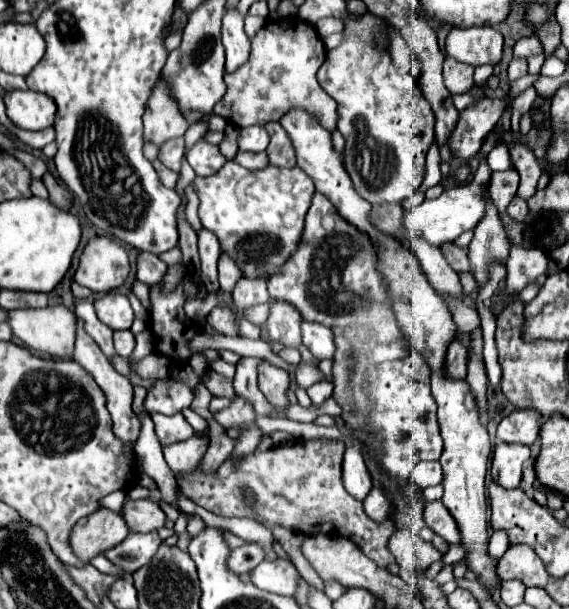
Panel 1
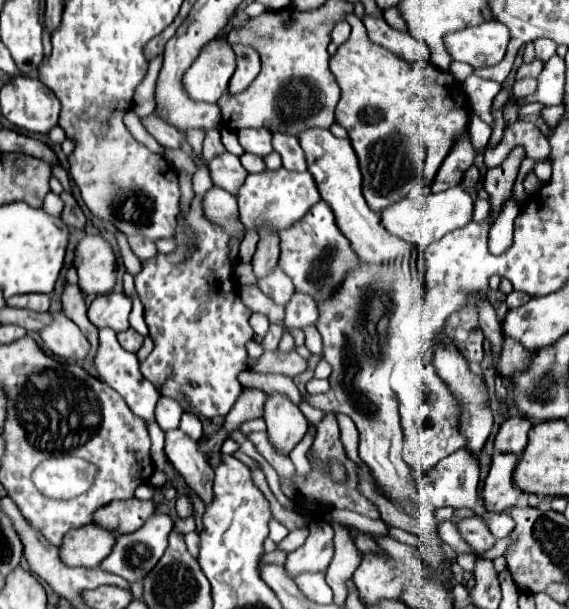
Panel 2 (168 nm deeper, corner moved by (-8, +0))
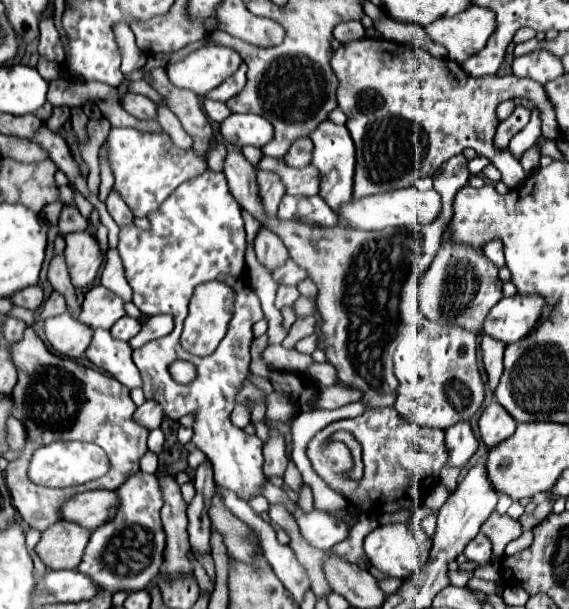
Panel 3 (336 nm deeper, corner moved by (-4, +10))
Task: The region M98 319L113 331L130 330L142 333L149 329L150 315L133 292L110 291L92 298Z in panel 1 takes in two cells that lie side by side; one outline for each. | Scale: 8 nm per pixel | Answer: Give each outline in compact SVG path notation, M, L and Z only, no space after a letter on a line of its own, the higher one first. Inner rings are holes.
M110 291L92 298L98 319L113 331L130 330L134 322L134 310L128 295Z
M129 291L127 295L130 300L130 305L134 310L134 322L130 327L130 331L133 333L142 333L142 331L149 329L150 315L133 292Z

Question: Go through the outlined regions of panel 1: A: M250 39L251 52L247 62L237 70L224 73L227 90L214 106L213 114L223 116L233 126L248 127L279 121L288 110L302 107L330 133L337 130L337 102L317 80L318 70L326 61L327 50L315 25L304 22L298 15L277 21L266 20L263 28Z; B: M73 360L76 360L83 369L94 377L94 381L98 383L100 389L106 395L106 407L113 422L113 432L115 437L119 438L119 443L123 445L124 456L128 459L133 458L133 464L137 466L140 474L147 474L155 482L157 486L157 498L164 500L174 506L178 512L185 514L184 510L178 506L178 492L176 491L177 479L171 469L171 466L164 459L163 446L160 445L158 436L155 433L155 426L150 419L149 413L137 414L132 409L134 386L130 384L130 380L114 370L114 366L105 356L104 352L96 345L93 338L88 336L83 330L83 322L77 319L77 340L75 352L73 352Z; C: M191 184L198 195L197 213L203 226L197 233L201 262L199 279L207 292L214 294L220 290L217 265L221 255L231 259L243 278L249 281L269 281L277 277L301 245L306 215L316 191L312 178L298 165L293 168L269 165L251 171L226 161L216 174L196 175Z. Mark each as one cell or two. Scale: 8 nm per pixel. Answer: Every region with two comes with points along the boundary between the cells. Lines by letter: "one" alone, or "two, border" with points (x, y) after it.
A: one
B: two, border (140, 414), (138, 419), (141, 423), (141, 428), (133, 447), (133, 458)
C: two, border (203, 227), (217, 240), (222, 254)

